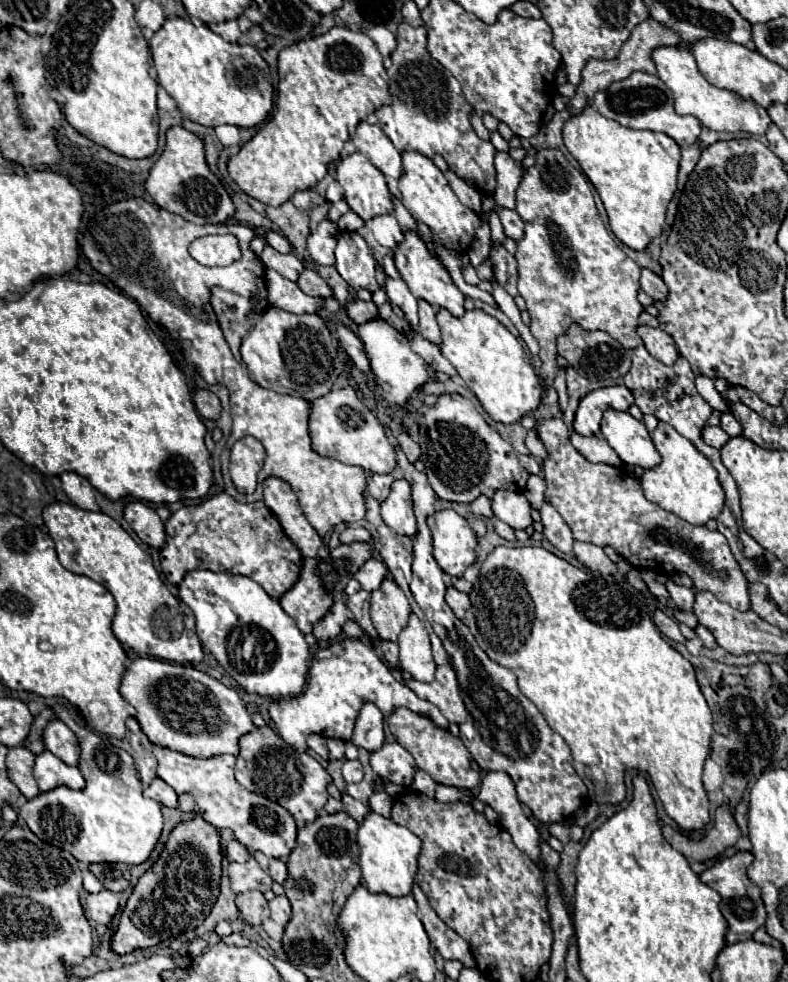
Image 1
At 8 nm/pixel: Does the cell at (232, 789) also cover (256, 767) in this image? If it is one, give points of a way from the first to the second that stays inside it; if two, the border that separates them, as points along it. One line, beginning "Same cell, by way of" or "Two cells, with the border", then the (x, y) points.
Two cells, with the border (236, 756), (235, 775), (237, 781), (249, 791), (264, 795), (267, 799), (279, 803), (281, 807), (284, 807), (289, 812)

